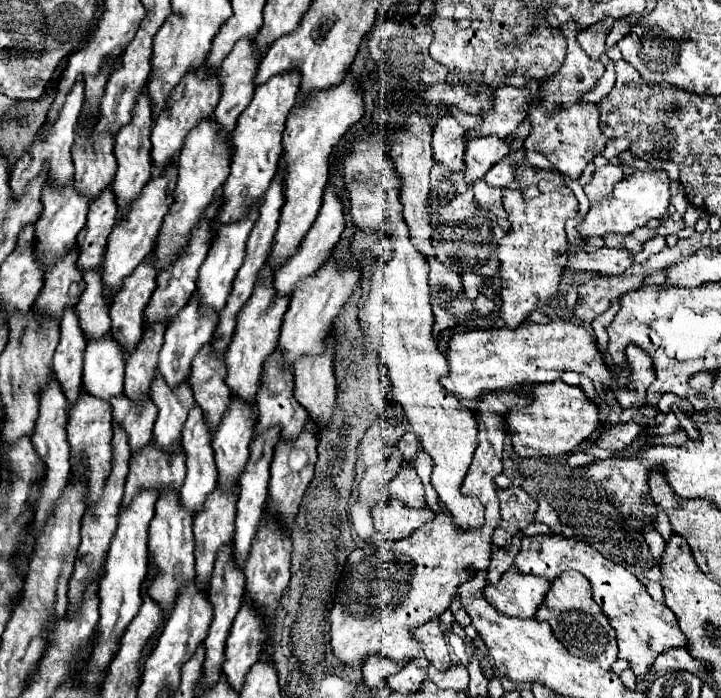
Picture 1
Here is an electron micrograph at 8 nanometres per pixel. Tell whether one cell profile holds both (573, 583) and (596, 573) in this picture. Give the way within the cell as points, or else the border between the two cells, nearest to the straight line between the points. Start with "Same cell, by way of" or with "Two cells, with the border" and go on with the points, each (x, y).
Two cells, with the border (551, 581), (559, 577), (560, 572), (573, 570), (582, 574), (585, 579), (589, 580), (592, 600), (604, 613)

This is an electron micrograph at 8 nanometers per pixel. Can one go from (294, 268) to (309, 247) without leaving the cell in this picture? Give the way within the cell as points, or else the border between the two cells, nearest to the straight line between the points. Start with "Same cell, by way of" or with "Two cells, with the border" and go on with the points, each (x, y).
Same cell, by way of (303, 258)

